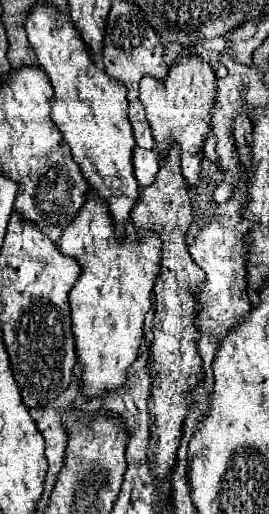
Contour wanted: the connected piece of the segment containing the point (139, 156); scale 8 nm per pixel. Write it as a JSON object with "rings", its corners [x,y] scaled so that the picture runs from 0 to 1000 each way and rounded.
{"rings":[[[528,288],[498,292],[498,339],[528,366],[572,358],[587,327],[595,319],[587,319],[587,304],[572,292],[528,292]]]}

